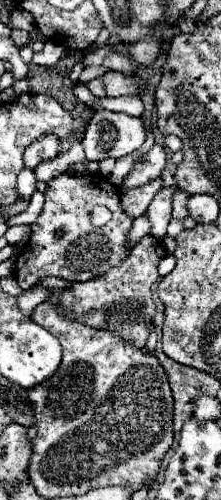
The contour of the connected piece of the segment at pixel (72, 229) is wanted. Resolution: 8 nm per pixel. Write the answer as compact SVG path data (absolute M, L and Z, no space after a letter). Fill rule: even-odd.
M58 174L48 182L44 192L44 208L38 220L32 224L32 236L16 258L16 280L28 290L40 278L58 276L68 282L84 282L106 274L108 268L120 266L130 256L128 234L134 218L122 210L120 192L98 174ZM106 206L112 212L112 220L104 226L92 224L92 210ZM62 232L62 236L58 236Z

